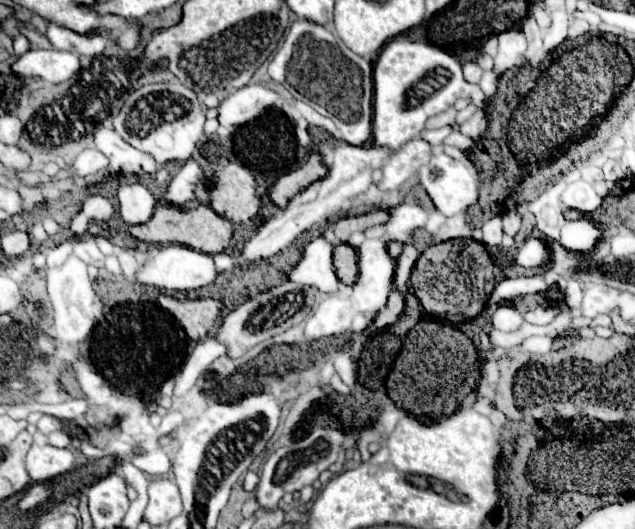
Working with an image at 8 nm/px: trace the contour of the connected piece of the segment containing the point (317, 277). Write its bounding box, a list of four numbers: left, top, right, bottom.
[290,237,338,291]

